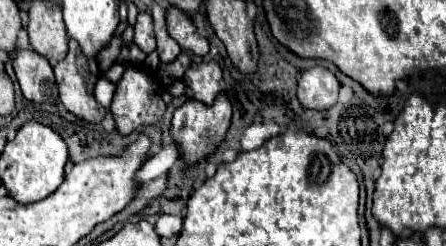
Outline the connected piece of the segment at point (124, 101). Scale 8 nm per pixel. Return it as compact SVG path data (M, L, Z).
M126 65L122 79L116 83L116 93L114 93L114 99L110 105L110 111L116 119L116 129L122 135L128 135L134 129L140 129L148 123L158 123L166 109L166 103L162 101L160 93L162 93L162 83L156 77L150 77L146 71L134 67L134 65Z

